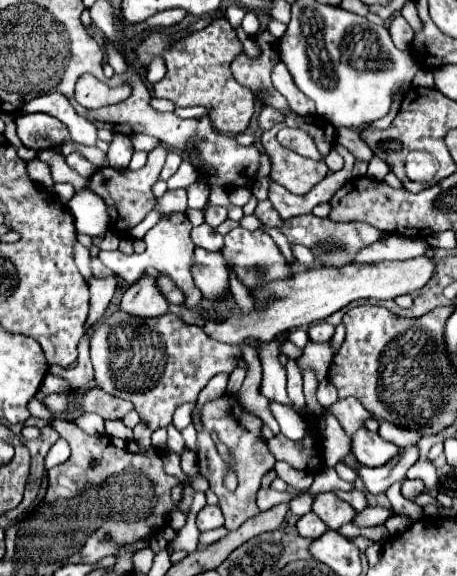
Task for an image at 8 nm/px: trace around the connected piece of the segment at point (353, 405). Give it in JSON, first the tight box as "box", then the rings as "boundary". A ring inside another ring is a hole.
{"box":[328,399,370,437],"boundary":[[[340,399],[328,411],[340,421],[348,437],[352,437],[364,425],[364,419],[370,417],[370,413],[356,399]]]}

